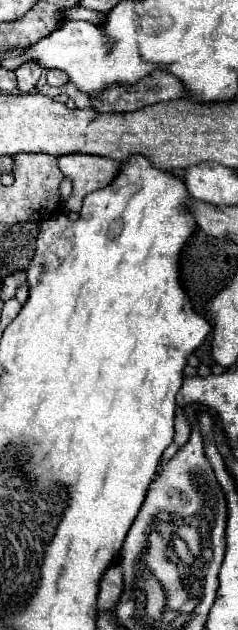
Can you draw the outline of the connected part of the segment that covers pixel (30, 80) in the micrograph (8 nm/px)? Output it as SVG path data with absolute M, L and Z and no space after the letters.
M24 63L24 67L18 67L16 77L18 77L20 93L32 93L40 75L42 75L42 67L36 63Z

